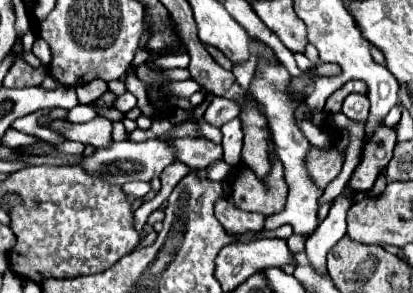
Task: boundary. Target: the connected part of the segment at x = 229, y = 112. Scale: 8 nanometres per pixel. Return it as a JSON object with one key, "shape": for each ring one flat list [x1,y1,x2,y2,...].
{"shape":[[213,98,213,102,209,104,203,120,221,128,225,122,233,120,239,114,241,114,241,104,239,102,227,100,227,98]]}

